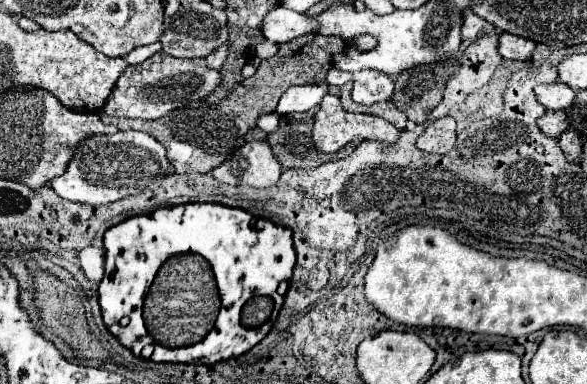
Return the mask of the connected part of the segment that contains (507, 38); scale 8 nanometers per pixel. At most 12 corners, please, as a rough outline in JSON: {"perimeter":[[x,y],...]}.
{"perimeter":[[502,33],[498,53],[504,59],[526,61],[536,43]]}

